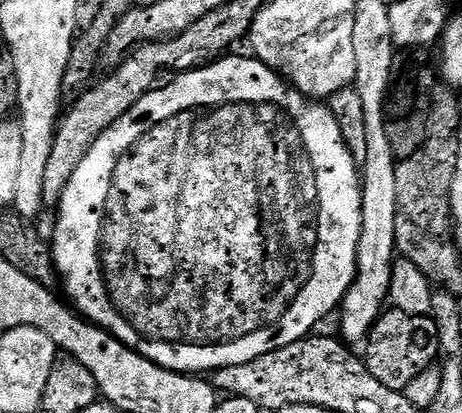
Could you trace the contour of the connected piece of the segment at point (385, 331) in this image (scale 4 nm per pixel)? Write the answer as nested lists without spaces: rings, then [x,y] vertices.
[[[386,310],[373,325],[373,330],[367,336],[369,348],[363,351],[363,358],[370,373],[387,389],[404,392],[407,385],[423,369],[434,366],[438,362],[437,355],[441,351],[437,322],[428,315],[412,315],[402,311]]]

